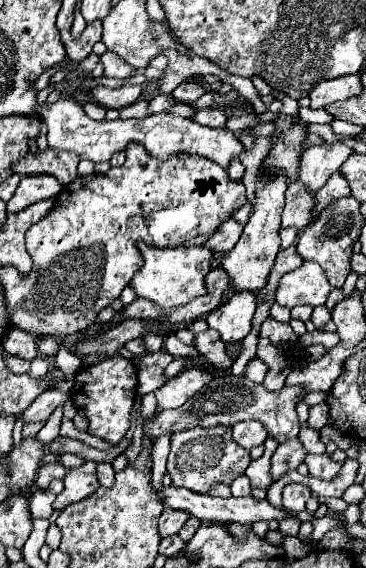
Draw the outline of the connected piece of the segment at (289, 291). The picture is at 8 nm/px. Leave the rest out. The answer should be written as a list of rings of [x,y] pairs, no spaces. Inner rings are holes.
[[[304,262],[302,268],[282,276],[276,290],[276,302],[286,308],[300,304],[322,306],[328,298],[328,292],[330,284],[324,270],[316,262]]]

